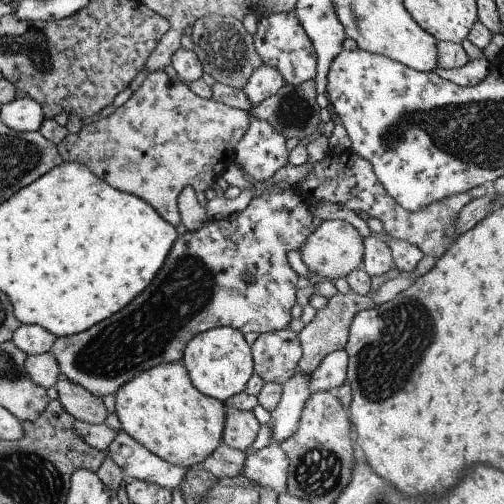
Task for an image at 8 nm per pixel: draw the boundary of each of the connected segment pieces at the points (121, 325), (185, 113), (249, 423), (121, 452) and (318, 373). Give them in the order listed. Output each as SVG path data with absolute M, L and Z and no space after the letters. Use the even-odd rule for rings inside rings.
M294 188L260 192L249 200L243 210L223 219L206 221L198 230L186 231L173 242L163 265L152 282L127 306L109 318L66 337L56 337L50 351L61 376L79 384L93 396L115 394L122 384L145 370L164 363L180 362L183 350L194 335L216 327L230 327L241 335L255 332L261 335L289 327L290 309L296 303L301 281L290 268L287 254L299 251L315 231L307 201ZM242 274L253 274L253 284L247 285Z
M160 69L151 71L121 106L108 111L103 118L83 125L76 134L67 133L56 147L62 162L85 164L111 188L141 198L164 222L176 227L180 223L176 199L181 190L189 186L198 204L203 208L207 205L205 191L234 163L235 146L244 136L248 122L247 111L224 106L212 99L198 98L178 78L169 78Z
M226 405L222 443L239 451L247 451L261 427L251 411L244 412Z
M119 431L107 450L108 456L122 470L126 479L138 479L156 486L173 489L186 478L184 467L164 462L149 453L125 431Z
M334 351L327 354L317 369L307 374L310 380L310 389L315 391L333 391L346 383L346 367L348 366L347 354Z

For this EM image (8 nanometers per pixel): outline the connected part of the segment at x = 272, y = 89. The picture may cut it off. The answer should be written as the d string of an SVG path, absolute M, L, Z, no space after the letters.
M262 63L256 70L253 70L241 90L251 102L251 105L255 106L275 95L284 85L279 72L275 68Z

